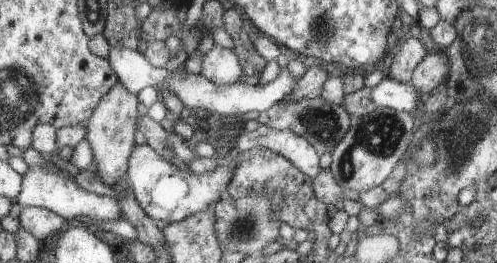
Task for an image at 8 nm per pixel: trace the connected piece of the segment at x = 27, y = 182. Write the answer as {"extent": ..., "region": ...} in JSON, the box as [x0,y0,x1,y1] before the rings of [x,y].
{"extent":[16,168,124,223],"region":[[[31,168],[22,178],[22,188],[17,195],[16,206],[20,209],[27,206],[37,206],[48,209],[69,223],[77,221],[80,217],[87,216],[103,221],[117,221],[124,219],[123,208],[119,201],[108,196],[100,196],[80,188],[73,177],[65,178],[63,175],[48,169]]]}

